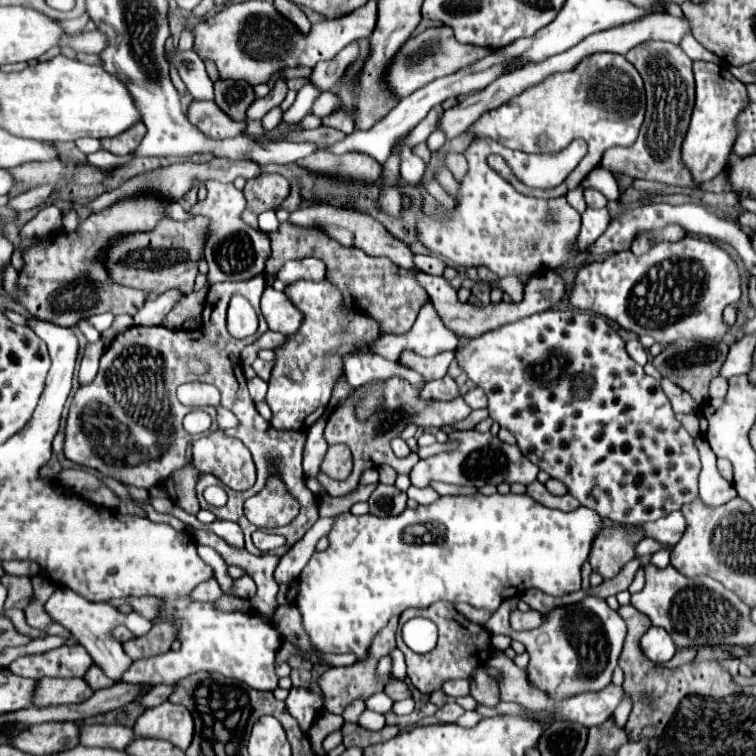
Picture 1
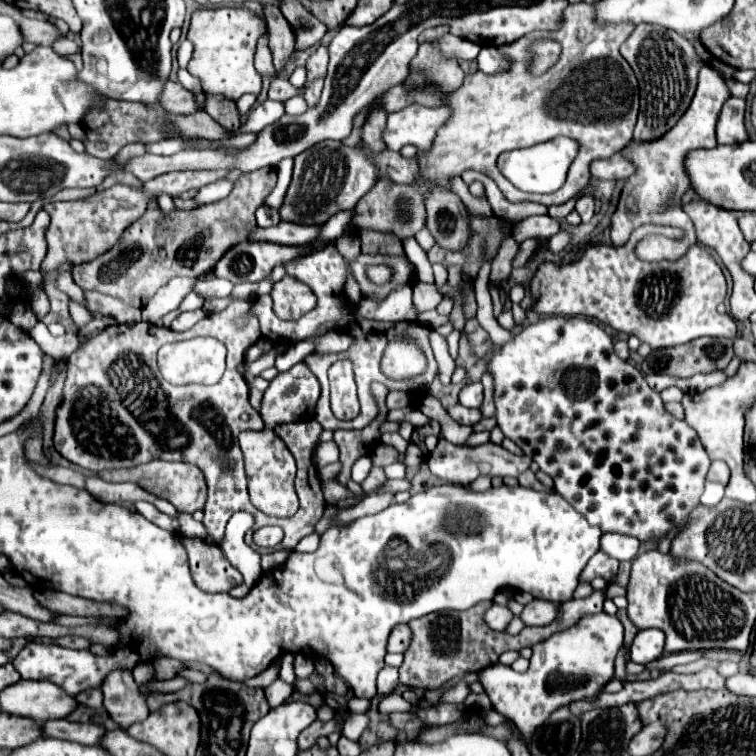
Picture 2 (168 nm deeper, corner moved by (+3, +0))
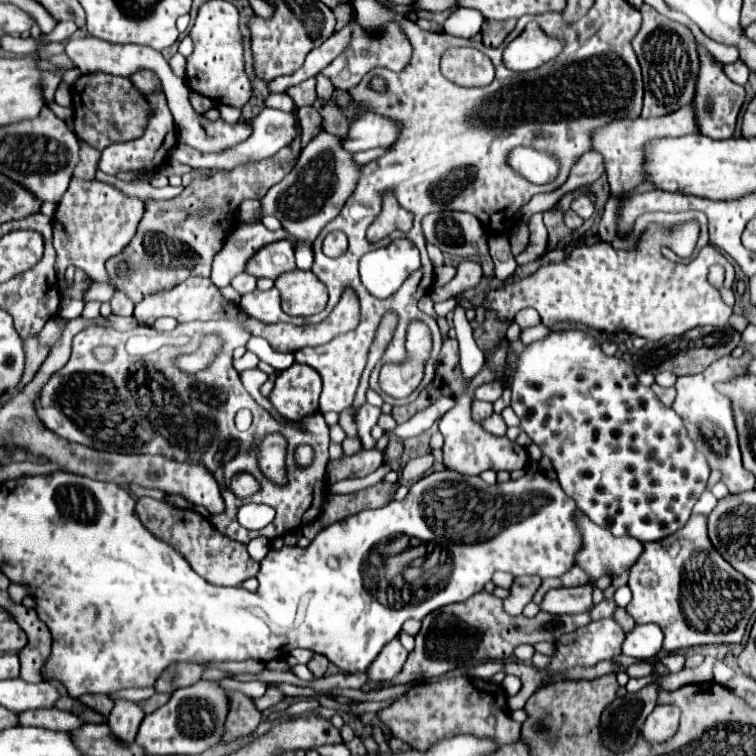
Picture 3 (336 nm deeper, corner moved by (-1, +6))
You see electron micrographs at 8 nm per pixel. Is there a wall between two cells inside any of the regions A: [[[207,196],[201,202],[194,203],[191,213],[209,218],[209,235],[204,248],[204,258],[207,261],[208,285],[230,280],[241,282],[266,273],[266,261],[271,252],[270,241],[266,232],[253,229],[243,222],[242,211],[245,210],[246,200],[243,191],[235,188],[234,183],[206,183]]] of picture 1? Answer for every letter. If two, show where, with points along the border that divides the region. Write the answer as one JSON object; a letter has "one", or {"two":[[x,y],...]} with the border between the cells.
{"A":"one"}

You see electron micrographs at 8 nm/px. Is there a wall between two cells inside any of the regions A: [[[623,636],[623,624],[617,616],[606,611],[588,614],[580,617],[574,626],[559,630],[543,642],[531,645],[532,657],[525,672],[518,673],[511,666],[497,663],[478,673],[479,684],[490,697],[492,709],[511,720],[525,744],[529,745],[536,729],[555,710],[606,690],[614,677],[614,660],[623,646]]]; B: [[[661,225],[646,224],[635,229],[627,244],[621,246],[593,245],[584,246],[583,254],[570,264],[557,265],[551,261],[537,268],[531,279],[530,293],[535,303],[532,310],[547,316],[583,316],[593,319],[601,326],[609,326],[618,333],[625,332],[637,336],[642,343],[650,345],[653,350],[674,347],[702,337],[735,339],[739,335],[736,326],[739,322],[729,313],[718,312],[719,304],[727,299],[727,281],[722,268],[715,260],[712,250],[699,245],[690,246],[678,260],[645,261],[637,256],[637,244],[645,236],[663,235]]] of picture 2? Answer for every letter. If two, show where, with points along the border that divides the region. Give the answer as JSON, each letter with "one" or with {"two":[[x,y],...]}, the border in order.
{"A":"one","B":"one"}

